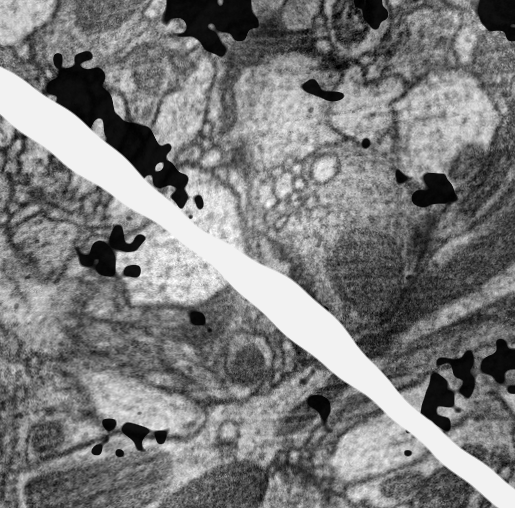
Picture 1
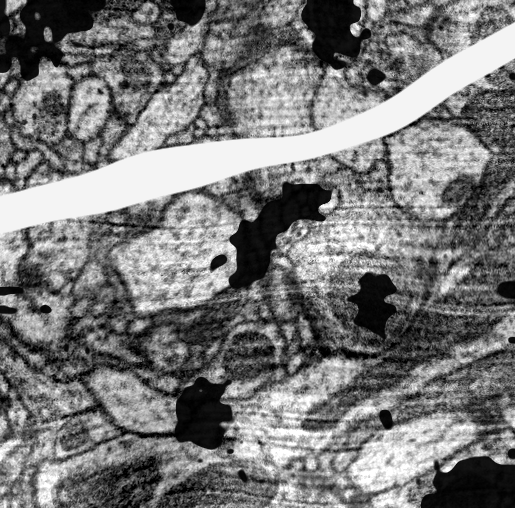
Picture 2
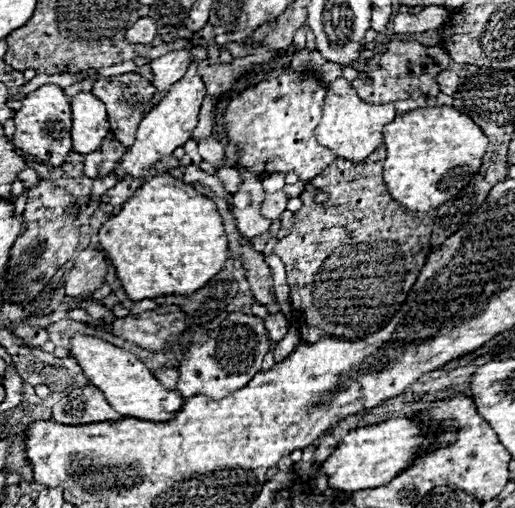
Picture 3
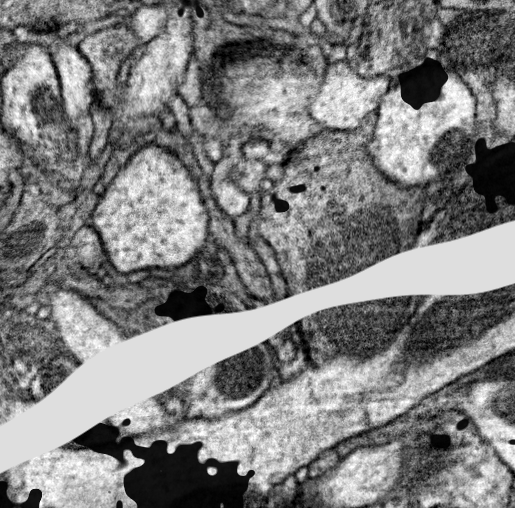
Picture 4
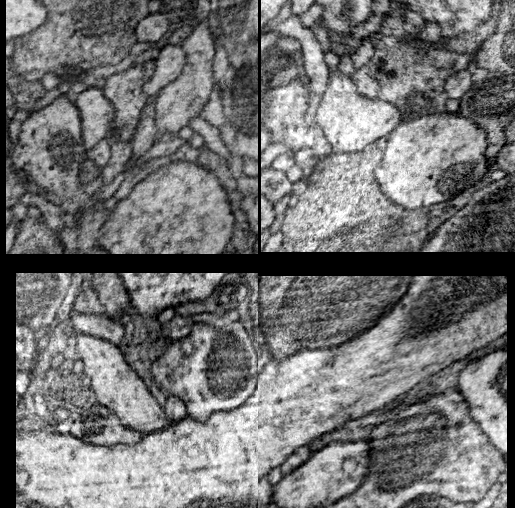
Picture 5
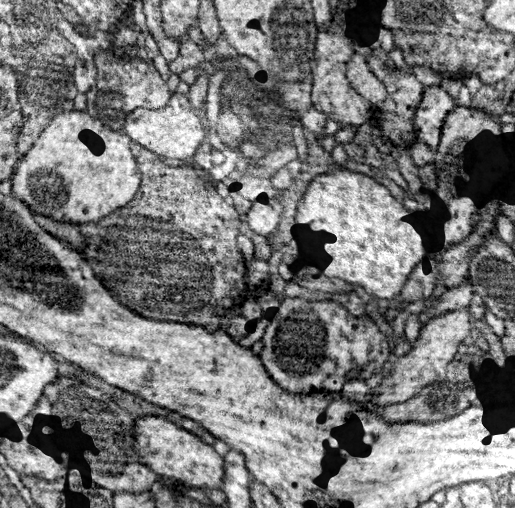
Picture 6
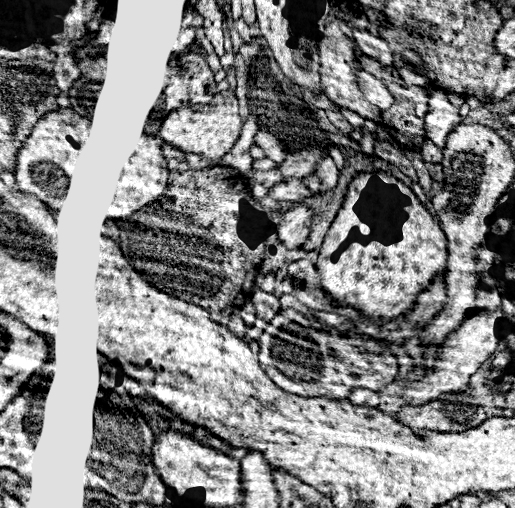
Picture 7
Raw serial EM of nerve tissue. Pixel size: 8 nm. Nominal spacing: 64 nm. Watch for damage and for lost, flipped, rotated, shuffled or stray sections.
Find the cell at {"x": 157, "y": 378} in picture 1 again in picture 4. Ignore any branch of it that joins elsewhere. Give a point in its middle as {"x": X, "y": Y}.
{"x": 173, "y": 406}

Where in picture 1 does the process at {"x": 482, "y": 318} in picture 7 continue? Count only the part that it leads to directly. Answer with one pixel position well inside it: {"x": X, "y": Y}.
{"x": 158, "y": 412}

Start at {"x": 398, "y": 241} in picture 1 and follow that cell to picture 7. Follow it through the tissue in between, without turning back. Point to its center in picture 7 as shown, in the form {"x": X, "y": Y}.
{"x": 208, "y": 261}

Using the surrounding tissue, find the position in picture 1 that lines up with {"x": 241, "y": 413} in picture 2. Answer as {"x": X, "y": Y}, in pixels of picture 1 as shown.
{"x": 239, "y": 415}

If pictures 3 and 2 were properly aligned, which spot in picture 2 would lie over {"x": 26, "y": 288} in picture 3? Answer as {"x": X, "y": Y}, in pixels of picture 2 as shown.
{"x": 28, "y": 308}

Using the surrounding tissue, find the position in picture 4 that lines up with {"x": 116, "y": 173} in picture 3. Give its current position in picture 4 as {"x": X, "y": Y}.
{"x": 107, "y": 149}

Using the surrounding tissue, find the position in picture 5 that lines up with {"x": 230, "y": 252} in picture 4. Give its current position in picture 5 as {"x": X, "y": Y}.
{"x": 249, "y": 284}

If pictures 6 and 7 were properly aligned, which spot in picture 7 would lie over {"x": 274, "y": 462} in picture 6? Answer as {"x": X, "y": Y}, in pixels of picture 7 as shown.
{"x": 295, "y": 453}

